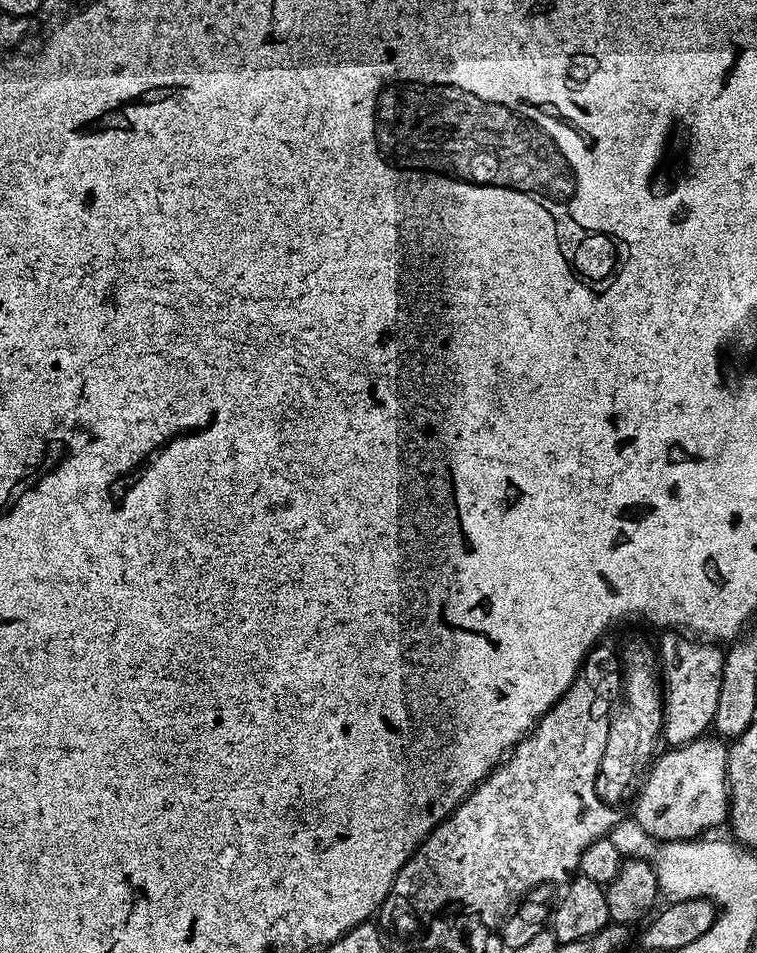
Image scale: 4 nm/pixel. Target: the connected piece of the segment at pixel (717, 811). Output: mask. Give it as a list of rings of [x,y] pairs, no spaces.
[[[701,738],[669,747],[647,769],[648,781],[640,788],[634,819],[656,841],[690,840],[728,818],[728,749],[720,738]]]

